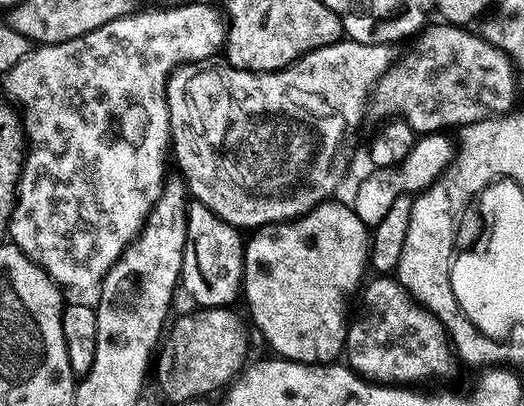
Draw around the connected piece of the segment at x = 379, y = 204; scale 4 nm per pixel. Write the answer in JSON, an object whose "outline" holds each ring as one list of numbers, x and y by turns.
{"outline":[[433,132,430,136,432,148,423,148,423,146,412,148,408,157,394,168,373,167,369,176,361,178,356,193,353,194,352,200,350,199,350,206,354,210,354,214,358,214,358,218,362,218,364,224,374,226,378,222,382,222,382,217,389,212,390,206,399,196,419,194,436,183,438,178,447,173,450,165,456,159,457,145,454,143,453,137,451,140,448,136,451,135,444,132]]}

